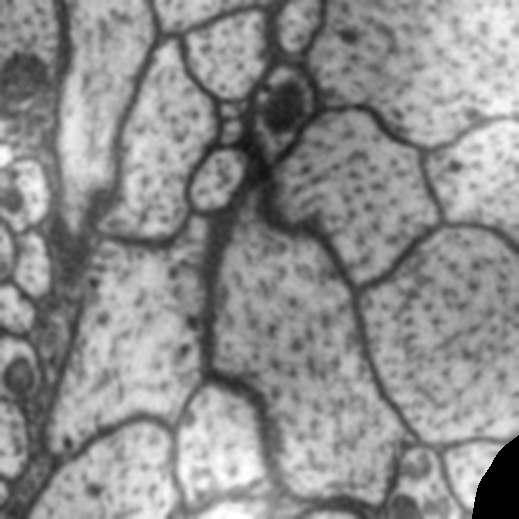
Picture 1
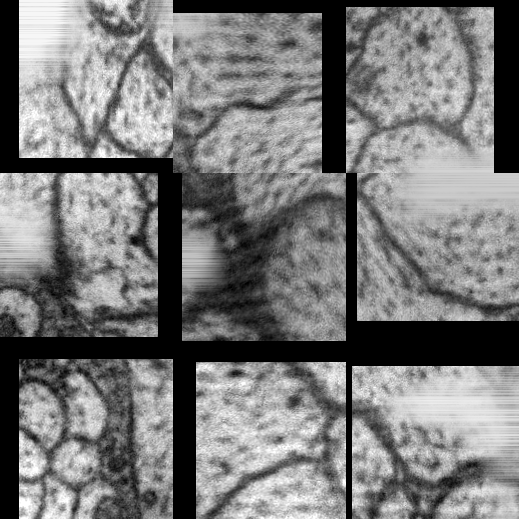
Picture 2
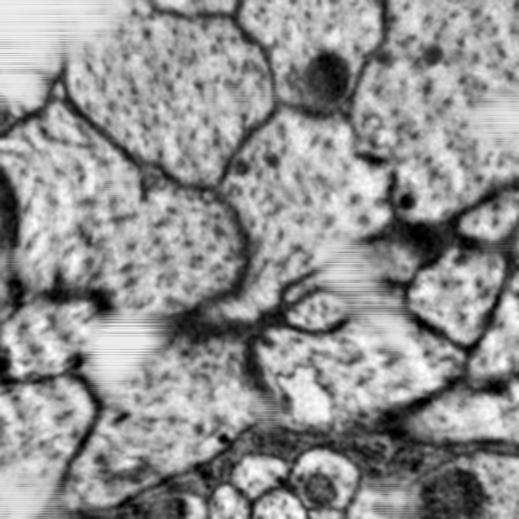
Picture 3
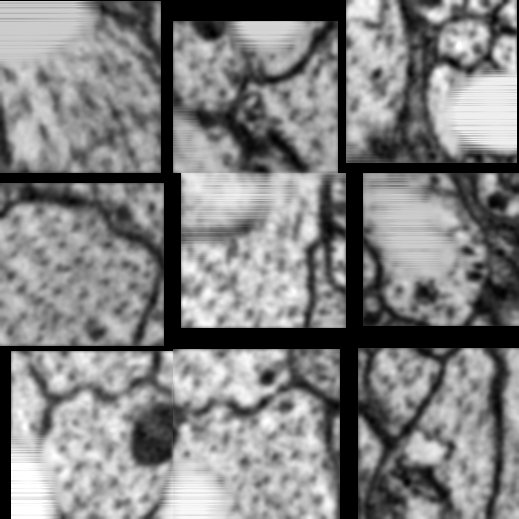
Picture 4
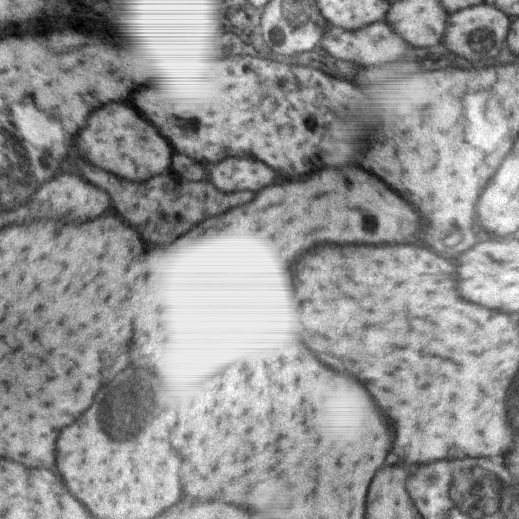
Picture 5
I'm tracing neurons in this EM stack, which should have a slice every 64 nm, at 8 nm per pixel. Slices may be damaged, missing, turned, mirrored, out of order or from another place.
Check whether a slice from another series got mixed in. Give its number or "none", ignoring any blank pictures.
none

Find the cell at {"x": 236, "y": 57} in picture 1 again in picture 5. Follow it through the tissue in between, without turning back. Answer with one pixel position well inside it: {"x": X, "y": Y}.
{"x": 124, "y": 143}

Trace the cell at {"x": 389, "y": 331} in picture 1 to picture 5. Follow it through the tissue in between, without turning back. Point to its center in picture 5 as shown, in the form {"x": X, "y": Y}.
{"x": 278, "y": 428}

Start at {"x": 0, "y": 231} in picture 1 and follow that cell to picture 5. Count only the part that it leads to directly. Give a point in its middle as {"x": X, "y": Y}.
{"x": 342, "y": 4}

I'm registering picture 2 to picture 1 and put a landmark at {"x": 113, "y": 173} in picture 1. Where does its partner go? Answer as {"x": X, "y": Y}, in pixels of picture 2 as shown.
{"x": 79, "y": 260}

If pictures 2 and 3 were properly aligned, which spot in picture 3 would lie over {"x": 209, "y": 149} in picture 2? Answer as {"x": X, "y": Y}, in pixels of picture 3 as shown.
{"x": 375, "y": 209}

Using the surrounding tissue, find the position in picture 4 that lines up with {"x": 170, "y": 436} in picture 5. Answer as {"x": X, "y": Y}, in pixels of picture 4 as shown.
{"x": 116, "y": 390}

